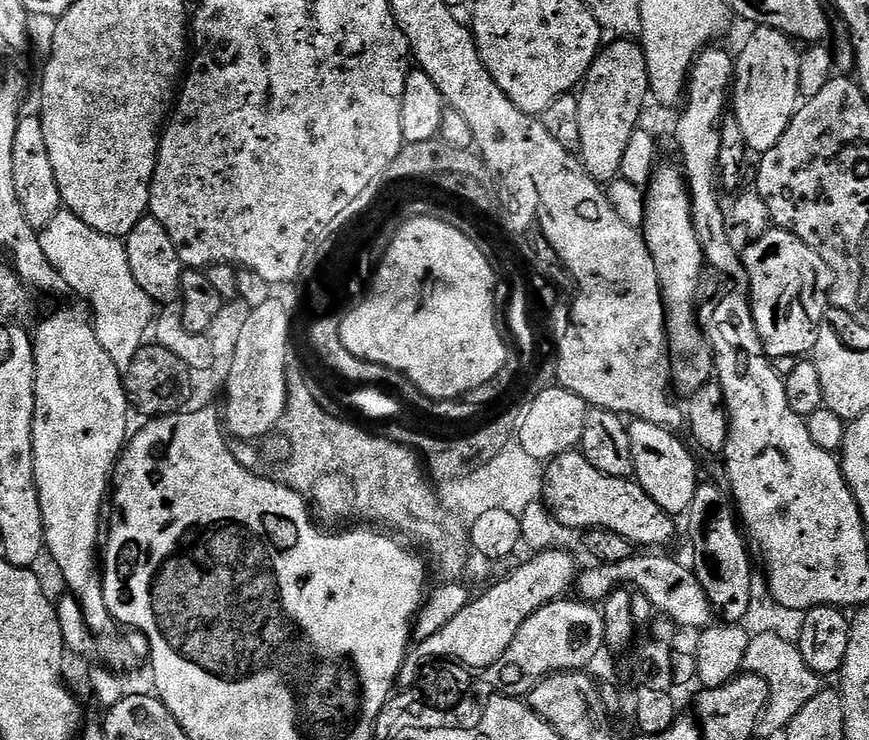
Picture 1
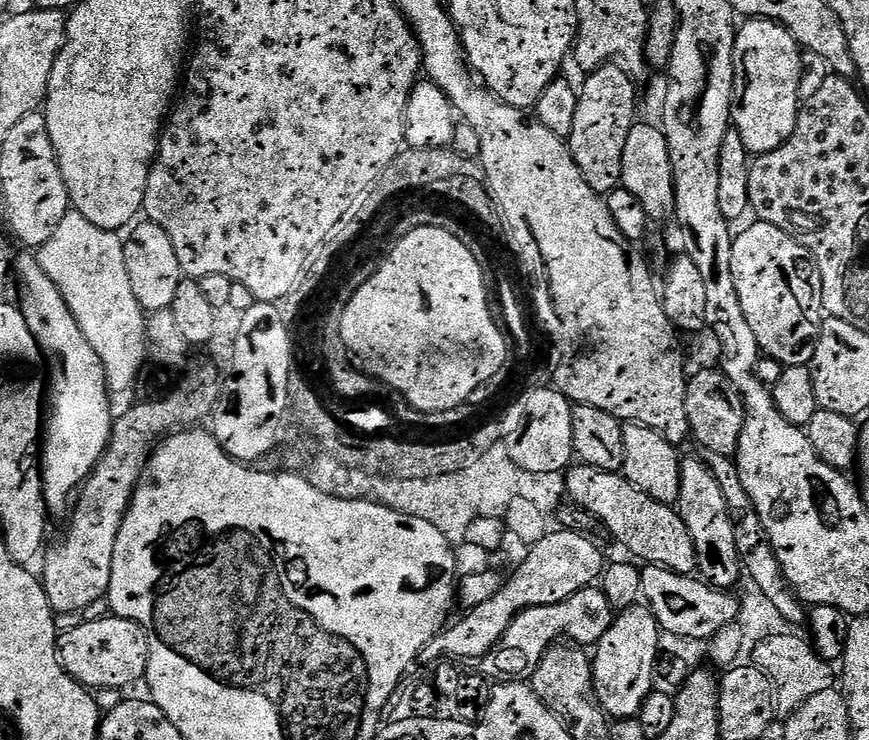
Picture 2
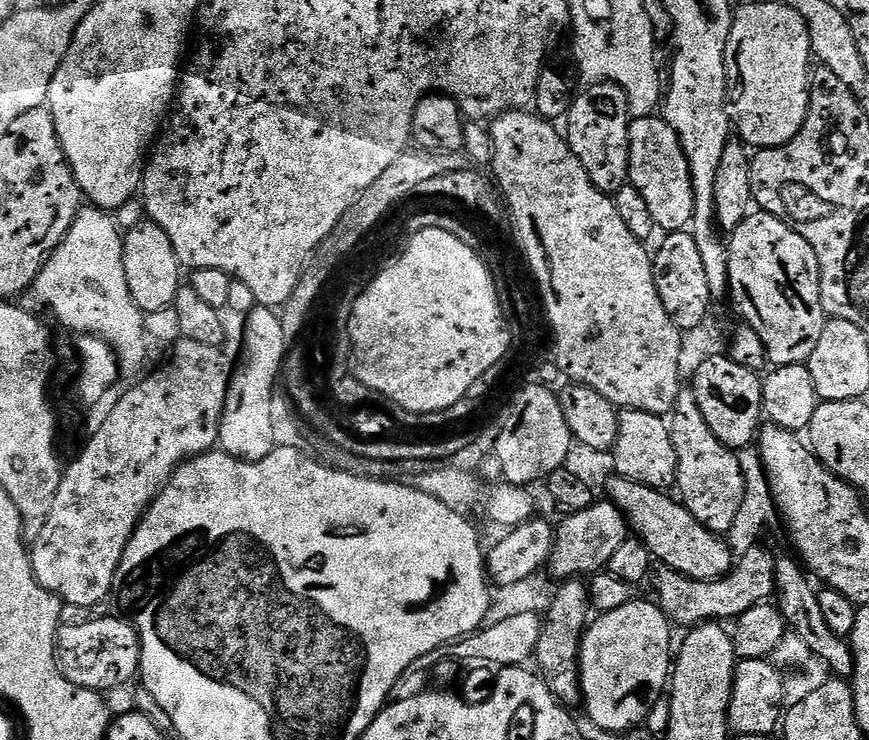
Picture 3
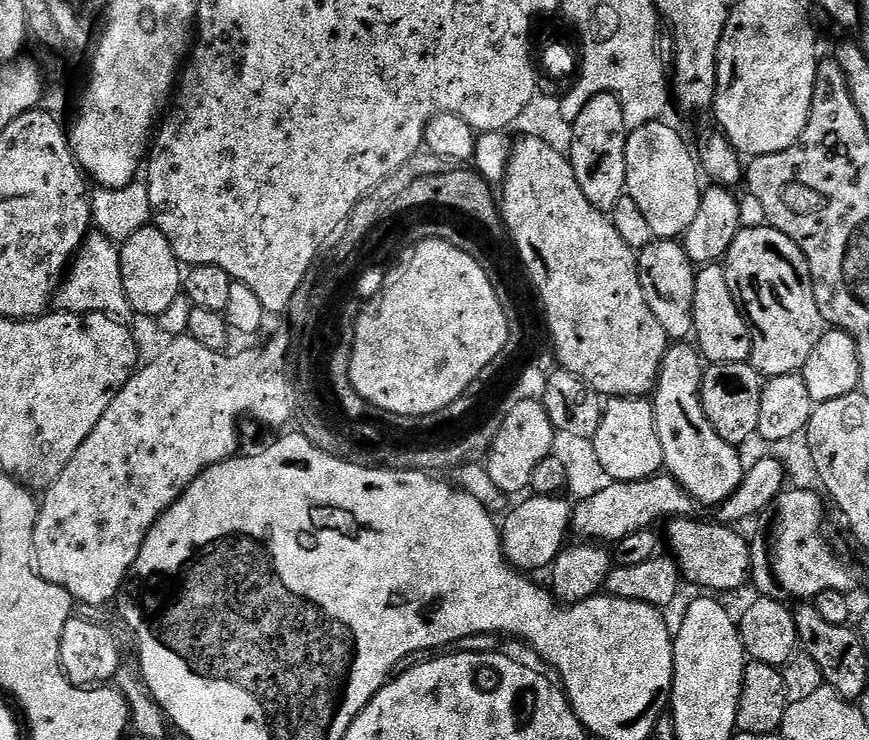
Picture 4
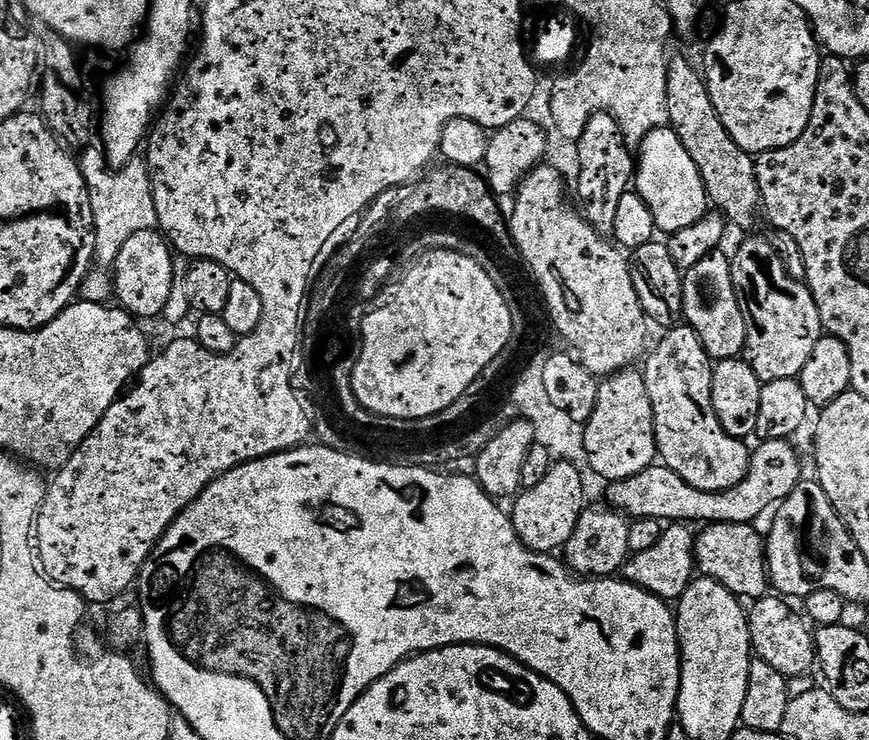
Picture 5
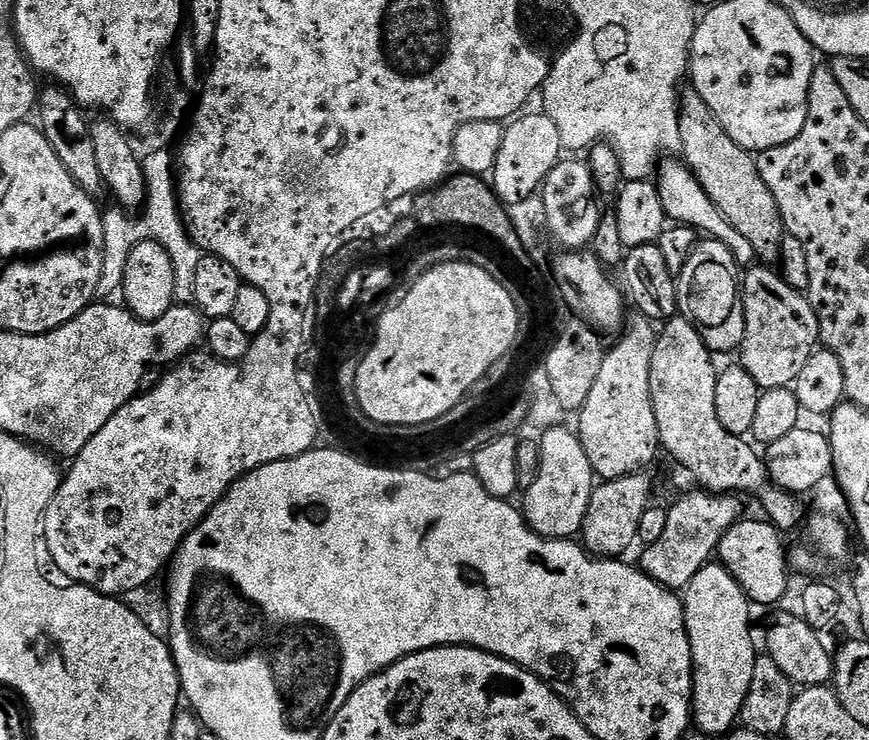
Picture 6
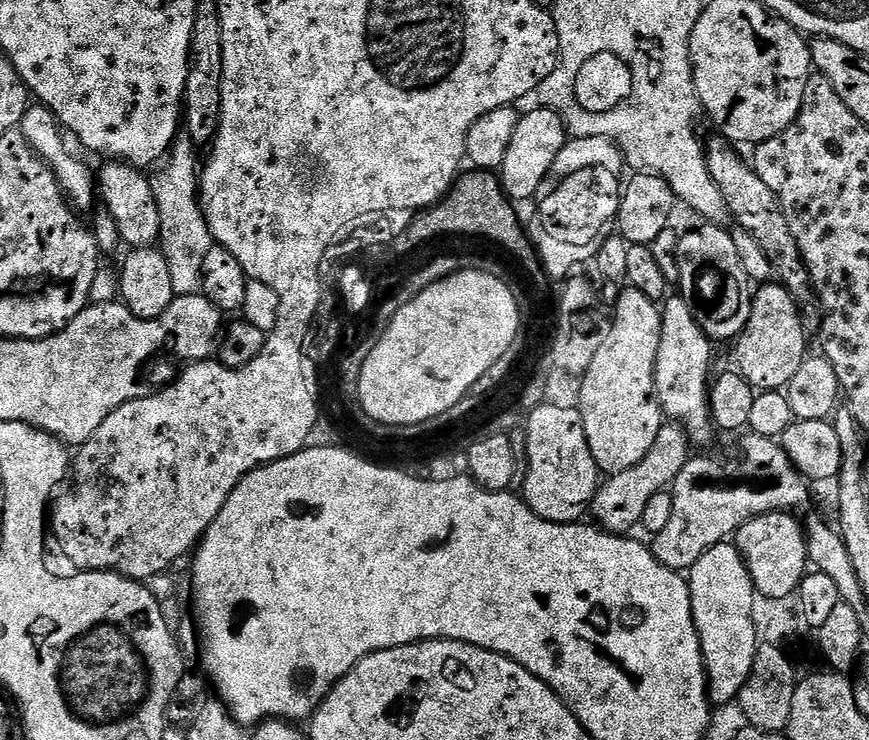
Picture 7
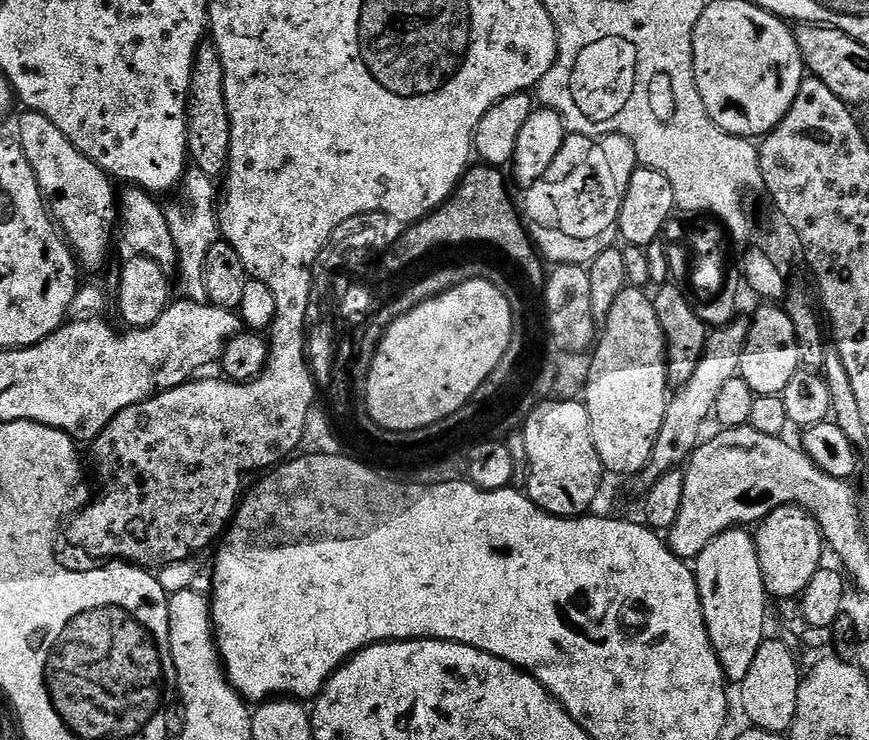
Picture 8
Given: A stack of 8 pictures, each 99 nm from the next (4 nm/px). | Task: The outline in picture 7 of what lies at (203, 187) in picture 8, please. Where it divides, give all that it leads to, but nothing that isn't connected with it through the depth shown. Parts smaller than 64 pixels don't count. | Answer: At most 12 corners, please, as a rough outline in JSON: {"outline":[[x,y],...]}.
{"outline":[[181,127],[151,177],[176,296],[201,291],[214,247],[202,160]]}

